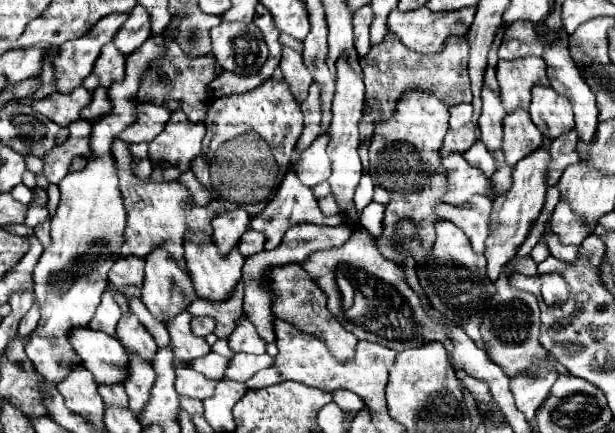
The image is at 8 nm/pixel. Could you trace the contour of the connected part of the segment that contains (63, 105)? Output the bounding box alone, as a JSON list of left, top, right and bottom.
[33,86,91,128]

